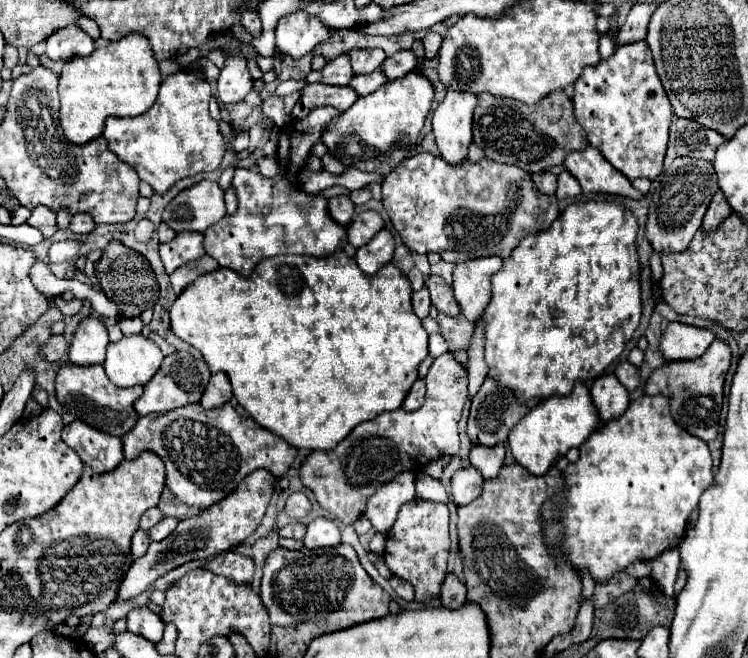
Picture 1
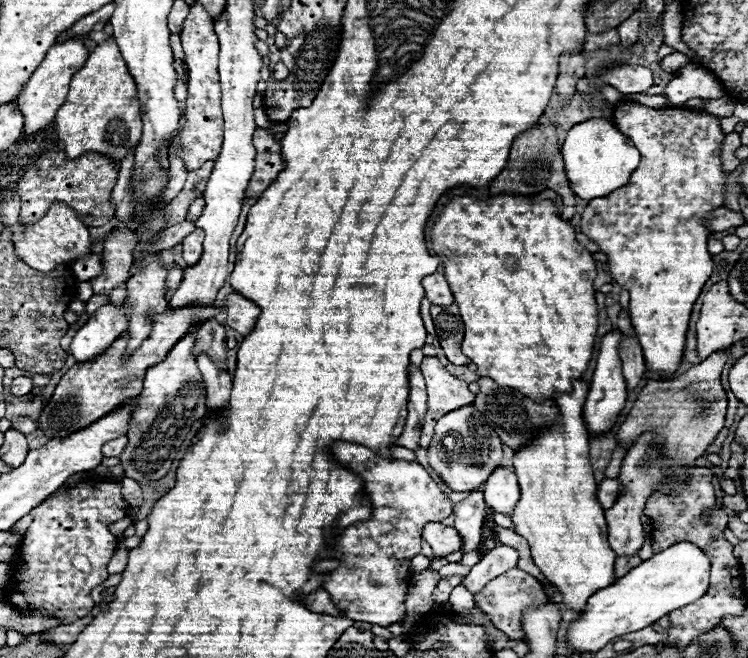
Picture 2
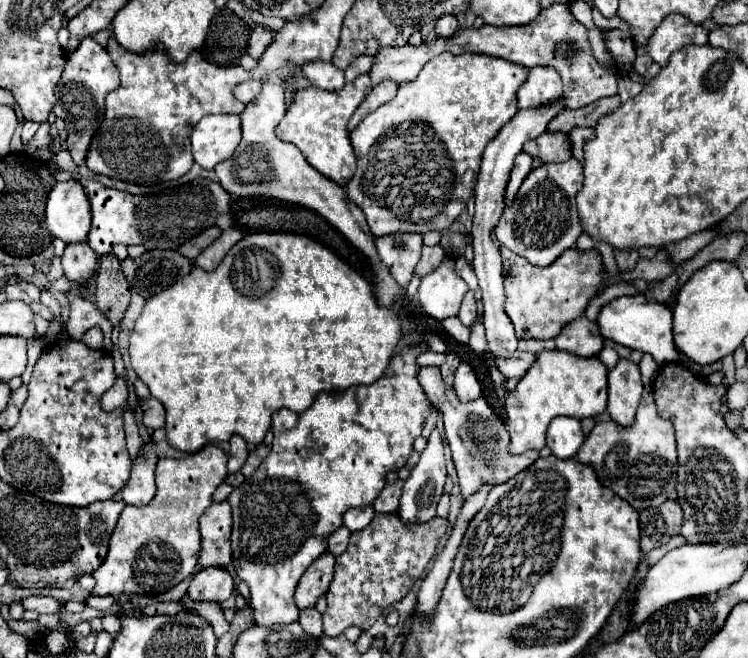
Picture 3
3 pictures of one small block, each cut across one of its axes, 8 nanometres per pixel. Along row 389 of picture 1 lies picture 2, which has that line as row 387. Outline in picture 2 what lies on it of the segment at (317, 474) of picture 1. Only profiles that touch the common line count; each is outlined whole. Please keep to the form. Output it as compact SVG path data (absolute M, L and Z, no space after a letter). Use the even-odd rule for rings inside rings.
M426 356L422 360L422 374L426 378L426 388L428 388L428 414L422 426L422 436L420 436L420 446L428 448L434 436L434 426L436 422L456 410L462 408L464 404L474 402L474 394L468 390L468 384L452 376L438 358Z

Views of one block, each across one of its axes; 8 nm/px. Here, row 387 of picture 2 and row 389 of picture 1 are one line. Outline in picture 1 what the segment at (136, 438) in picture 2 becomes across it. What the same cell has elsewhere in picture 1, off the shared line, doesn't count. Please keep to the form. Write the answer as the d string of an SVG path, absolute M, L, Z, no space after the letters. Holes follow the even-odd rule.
M174 352L164 358L160 370L152 376L150 382L144 386L144 394L134 402L134 408L140 416L150 412L170 412L174 408L198 402L210 378L210 370L204 360L194 358L190 352Z

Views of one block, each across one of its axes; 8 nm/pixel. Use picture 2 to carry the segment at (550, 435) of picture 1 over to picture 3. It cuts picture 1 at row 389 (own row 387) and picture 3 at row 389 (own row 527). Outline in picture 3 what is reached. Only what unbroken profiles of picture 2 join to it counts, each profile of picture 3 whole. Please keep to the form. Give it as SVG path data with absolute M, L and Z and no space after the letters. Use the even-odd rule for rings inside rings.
M540 352L528 374L506 396L506 416L510 432L510 450L514 454L526 450L542 450L548 424L556 416L594 418L606 410L606 366L598 358L580 358L570 352Z

